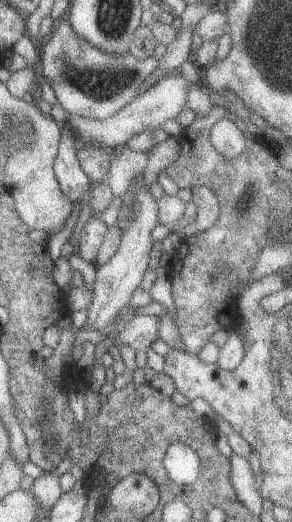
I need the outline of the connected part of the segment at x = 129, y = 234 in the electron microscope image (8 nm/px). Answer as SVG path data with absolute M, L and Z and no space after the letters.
M142 173L137 174L128 184L128 193L132 200L126 225L120 231L118 251L105 264L95 266L95 280L92 287L92 299L86 308L87 320L81 328L99 330L117 319L116 314L128 308L132 293L138 288L144 272L147 270L152 240L150 233L157 222L156 200L150 195L142 181Z

